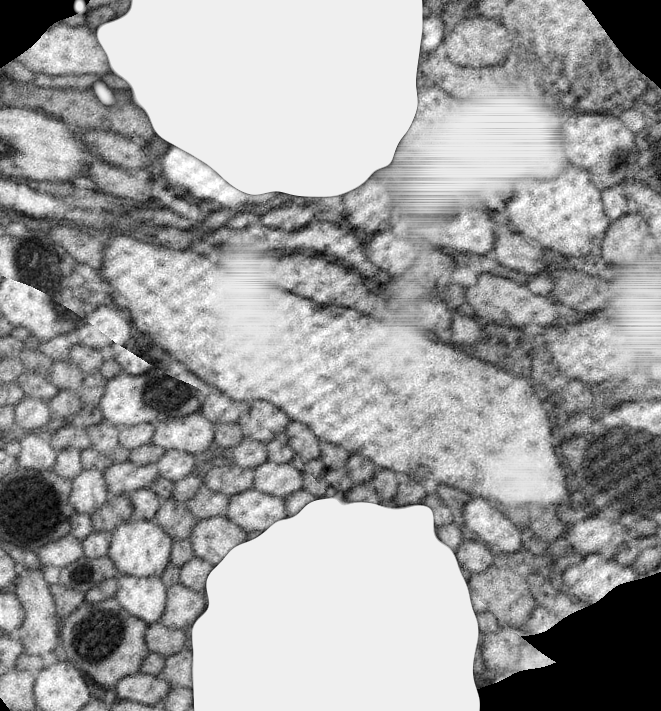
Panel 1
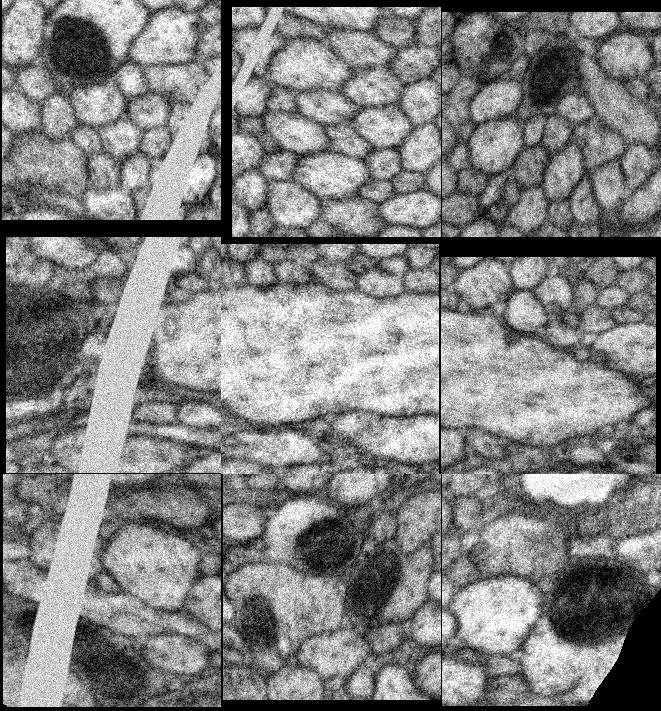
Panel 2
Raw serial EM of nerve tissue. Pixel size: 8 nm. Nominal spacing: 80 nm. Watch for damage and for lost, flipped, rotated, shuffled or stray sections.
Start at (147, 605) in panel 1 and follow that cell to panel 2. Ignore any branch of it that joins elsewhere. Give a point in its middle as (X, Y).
(498, 97)

